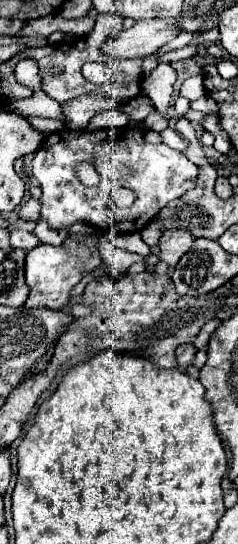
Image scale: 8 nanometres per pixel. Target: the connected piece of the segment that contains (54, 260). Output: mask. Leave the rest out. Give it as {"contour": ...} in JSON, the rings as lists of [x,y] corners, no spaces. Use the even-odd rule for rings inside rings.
{"contour":[[[70,235],[64,241],[64,247],[70,251],[56,251],[54,245],[38,245],[36,249],[26,253],[26,283],[30,285],[26,307],[48,307],[48,309],[64,309],[70,303],[72,289],[80,283],[84,273],[96,271],[104,259],[98,251],[98,239],[86,237],[80,241],[76,235]],[[80,263],[84,263],[80,267]],[[84,269],[84,271],[82,271]]]}

